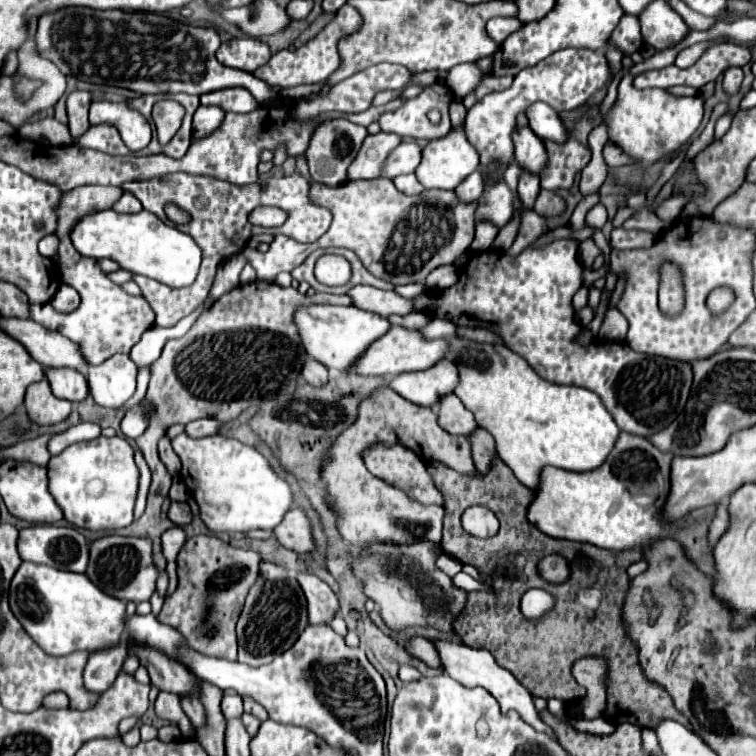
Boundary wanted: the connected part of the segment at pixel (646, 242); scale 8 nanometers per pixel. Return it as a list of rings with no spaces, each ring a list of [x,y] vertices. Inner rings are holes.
[[[618,227],[612,231],[610,245],[614,249],[642,249],[642,247],[652,247],[656,239],[658,237],[648,231],[628,231],[624,227]]]

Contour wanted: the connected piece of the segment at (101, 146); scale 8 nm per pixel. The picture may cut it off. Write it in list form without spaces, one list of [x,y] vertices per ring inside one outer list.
[[[92,125],[84,135],[78,137],[78,147],[102,151],[108,155],[128,155],[128,147],[122,143],[120,133],[112,125]]]

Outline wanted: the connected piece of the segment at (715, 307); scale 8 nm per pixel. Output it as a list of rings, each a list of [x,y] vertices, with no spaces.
[[[718,287],[708,295],[706,303],[714,315],[722,315],[734,303],[734,291],[730,287]]]

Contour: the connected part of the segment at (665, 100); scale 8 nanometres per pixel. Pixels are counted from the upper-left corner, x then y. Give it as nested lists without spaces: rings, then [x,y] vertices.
[[[624,75],[618,85],[618,97],[614,105],[606,113],[608,123],[608,141],[618,145],[630,159],[636,159],[636,167],[652,167],[662,159],[664,155],[676,151],[680,147],[680,141],[688,141],[692,133],[700,127],[704,115],[704,100],[699,96],[676,97],[672,93],[666,93],[664,89],[646,89],[638,91],[632,87],[632,77]]]

